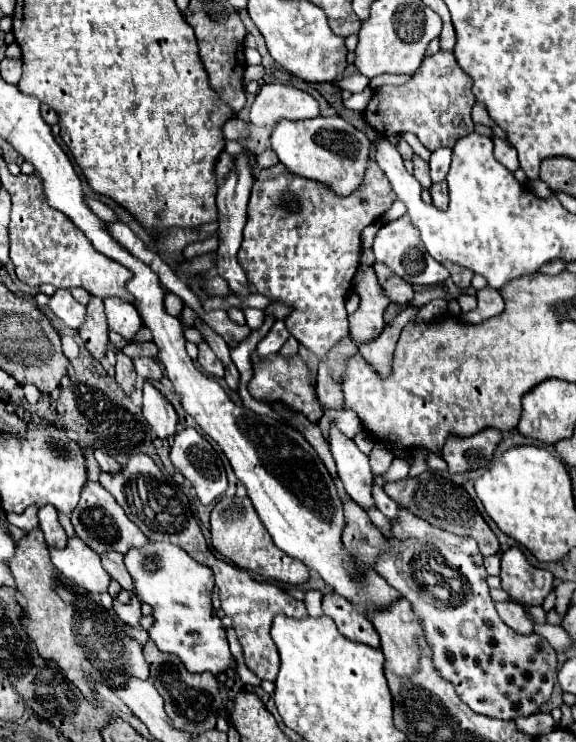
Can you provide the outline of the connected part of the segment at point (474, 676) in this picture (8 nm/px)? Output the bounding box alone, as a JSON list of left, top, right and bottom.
[374,507,558,719]

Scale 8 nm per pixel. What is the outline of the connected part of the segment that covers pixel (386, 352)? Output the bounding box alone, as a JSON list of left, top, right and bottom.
[360,305,418,377]

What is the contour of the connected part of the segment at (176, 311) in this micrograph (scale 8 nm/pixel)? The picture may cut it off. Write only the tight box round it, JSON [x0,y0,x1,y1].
[164,293,184,317]

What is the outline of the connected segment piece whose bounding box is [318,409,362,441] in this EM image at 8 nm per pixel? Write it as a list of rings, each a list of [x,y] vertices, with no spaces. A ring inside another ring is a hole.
[[[328,409],[328,419],[320,419],[318,427],[322,429],[322,435],[324,435],[324,441],[326,441],[326,429],[330,429],[330,425],[338,425],[338,429],[346,435],[346,437],[354,437],[356,433],[362,431],[362,425],[360,425],[360,419],[356,413],[352,411],[334,411],[334,409]]]

